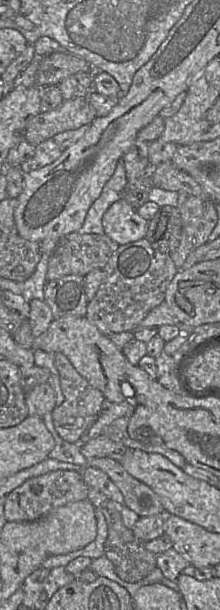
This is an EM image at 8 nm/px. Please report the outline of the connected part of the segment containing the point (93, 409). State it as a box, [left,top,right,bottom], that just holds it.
[50,353,104,443]

